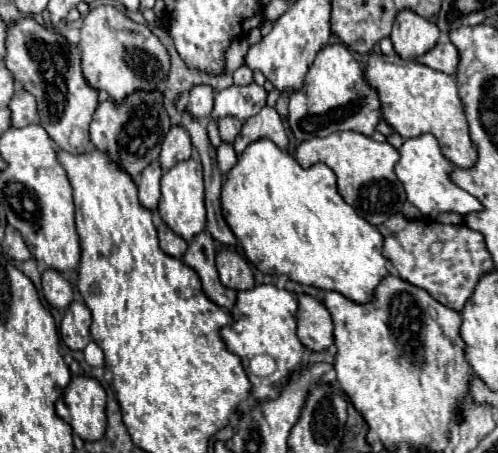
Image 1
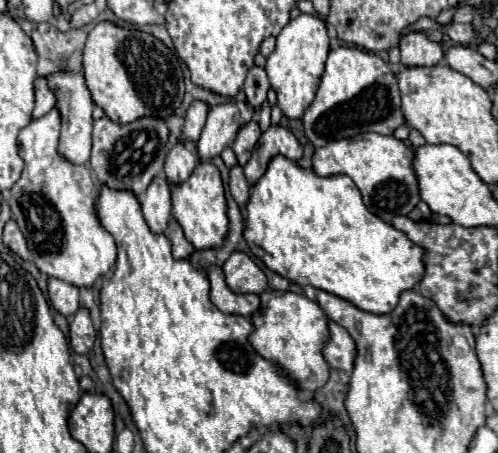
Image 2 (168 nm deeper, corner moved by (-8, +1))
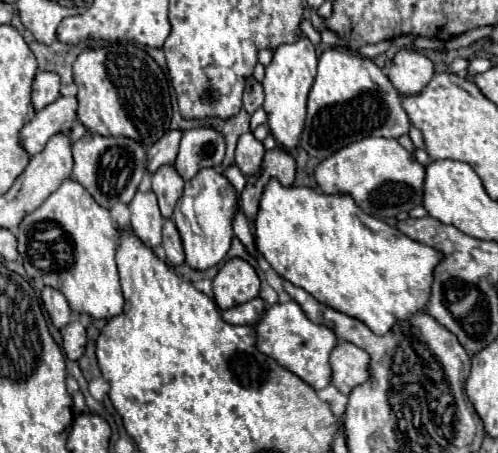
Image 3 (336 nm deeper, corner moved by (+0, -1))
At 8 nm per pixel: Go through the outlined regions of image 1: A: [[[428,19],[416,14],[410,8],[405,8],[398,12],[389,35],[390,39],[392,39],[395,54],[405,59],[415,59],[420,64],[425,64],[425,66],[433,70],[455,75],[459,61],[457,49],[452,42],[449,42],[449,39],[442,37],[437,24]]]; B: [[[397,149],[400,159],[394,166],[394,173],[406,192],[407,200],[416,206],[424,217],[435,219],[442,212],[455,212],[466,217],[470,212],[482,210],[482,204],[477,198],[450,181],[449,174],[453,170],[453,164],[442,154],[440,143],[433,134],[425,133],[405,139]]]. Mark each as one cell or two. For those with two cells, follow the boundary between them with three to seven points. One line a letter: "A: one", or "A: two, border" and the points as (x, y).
A: two, border (442, 39), (428, 49), (415, 59)
B: one

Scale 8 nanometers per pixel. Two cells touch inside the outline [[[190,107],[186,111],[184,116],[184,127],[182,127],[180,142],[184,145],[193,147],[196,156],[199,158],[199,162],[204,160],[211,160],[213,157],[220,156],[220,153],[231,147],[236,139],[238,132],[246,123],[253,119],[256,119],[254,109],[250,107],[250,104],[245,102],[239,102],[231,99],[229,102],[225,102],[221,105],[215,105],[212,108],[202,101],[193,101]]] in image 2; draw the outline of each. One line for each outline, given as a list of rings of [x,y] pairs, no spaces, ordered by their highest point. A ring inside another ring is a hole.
[[[231,99],[209,108],[202,134],[195,142],[194,150],[199,162],[211,160],[231,147],[238,132],[246,123],[256,119],[250,104]]]
[[[193,101],[184,116],[184,127],[182,127],[180,142],[193,147],[194,143],[202,134],[208,115],[208,106],[202,101]]]

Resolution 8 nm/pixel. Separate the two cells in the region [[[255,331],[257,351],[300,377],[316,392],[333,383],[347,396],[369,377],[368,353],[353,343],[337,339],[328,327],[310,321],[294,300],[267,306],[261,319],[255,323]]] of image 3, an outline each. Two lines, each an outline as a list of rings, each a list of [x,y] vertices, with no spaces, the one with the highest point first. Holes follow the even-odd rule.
[[[296,301],[267,306],[261,319],[255,323],[255,331],[257,351],[300,377],[316,392],[331,383],[330,352],[339,339],[328,327],[310,321]]]
[[[339,340],[330,352],[329,363],[331,383],[346,396],[369,377],[368,353],[348,341]]]

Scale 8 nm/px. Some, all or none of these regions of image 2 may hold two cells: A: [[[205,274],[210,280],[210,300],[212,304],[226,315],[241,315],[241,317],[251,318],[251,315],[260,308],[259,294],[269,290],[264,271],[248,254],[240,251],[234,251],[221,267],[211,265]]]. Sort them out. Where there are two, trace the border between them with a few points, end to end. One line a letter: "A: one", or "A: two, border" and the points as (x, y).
A: two, border (221, 267), (225, 283), (231, 290), (241, 294), (247, 292), (258, 294)

